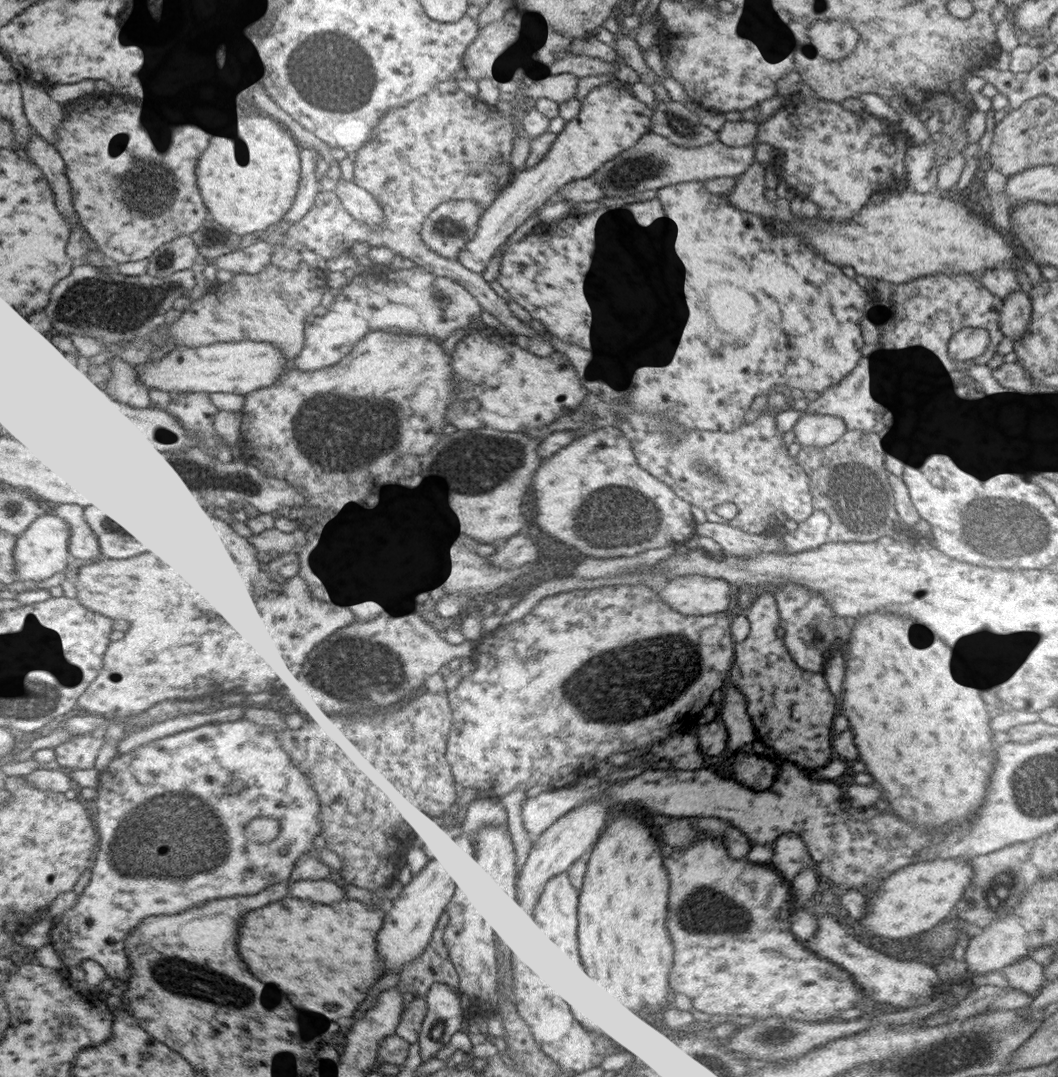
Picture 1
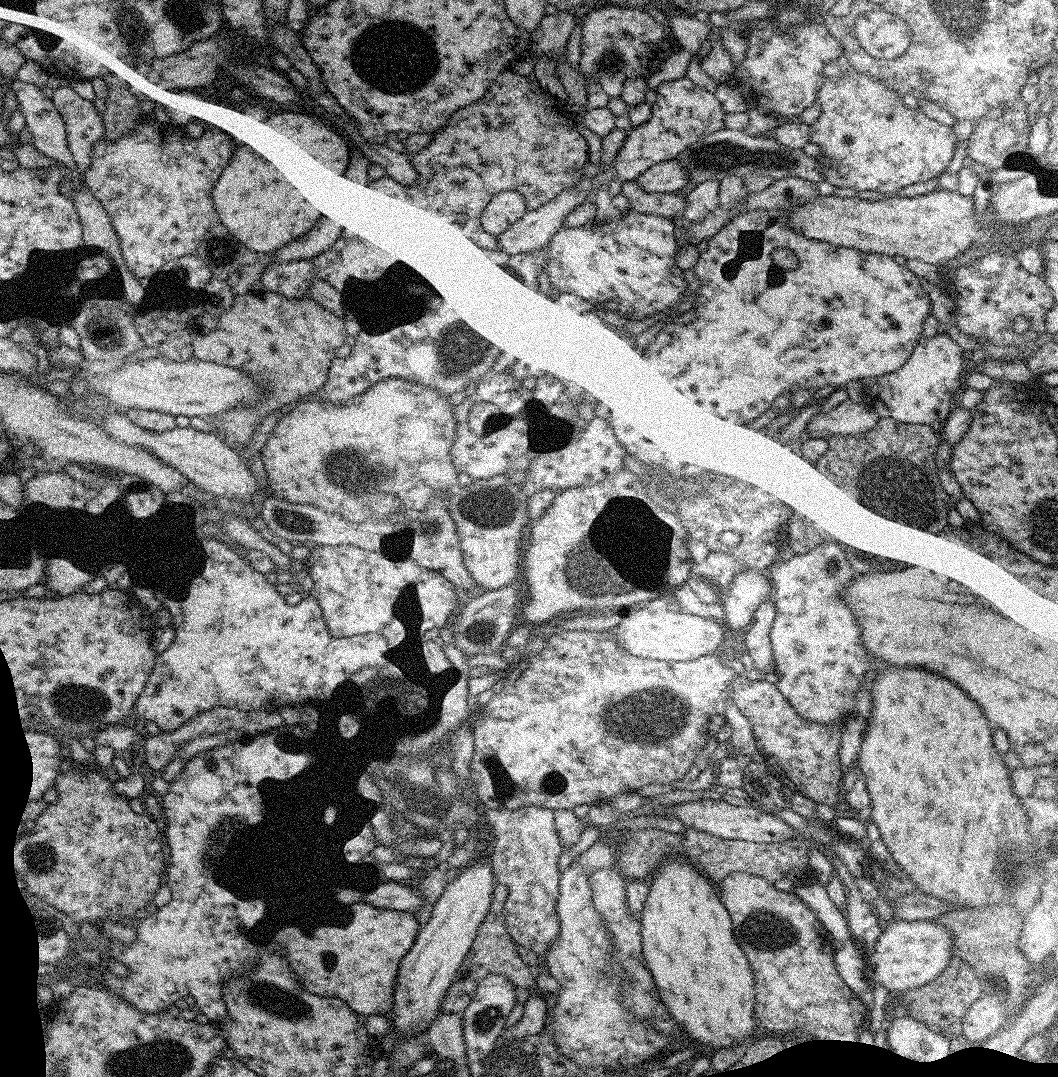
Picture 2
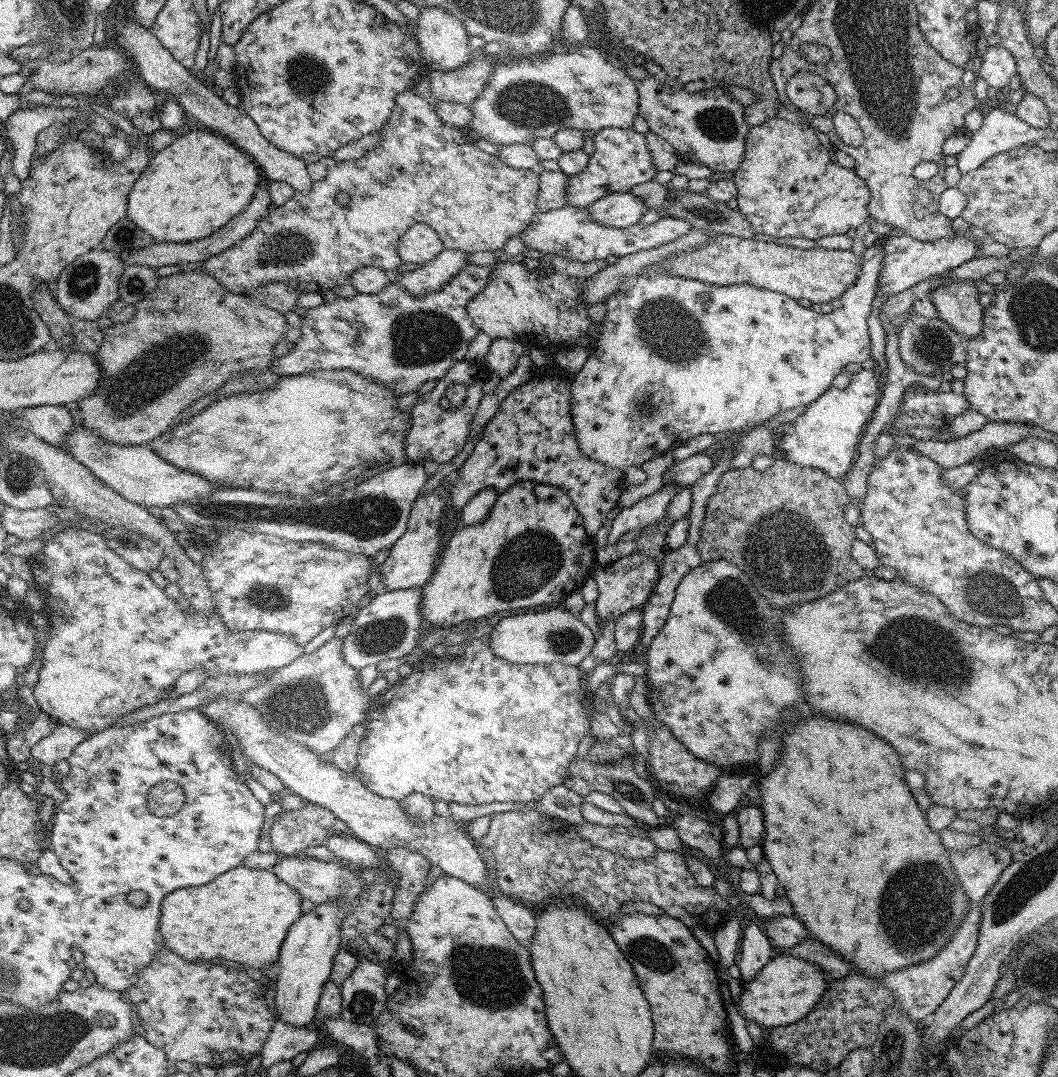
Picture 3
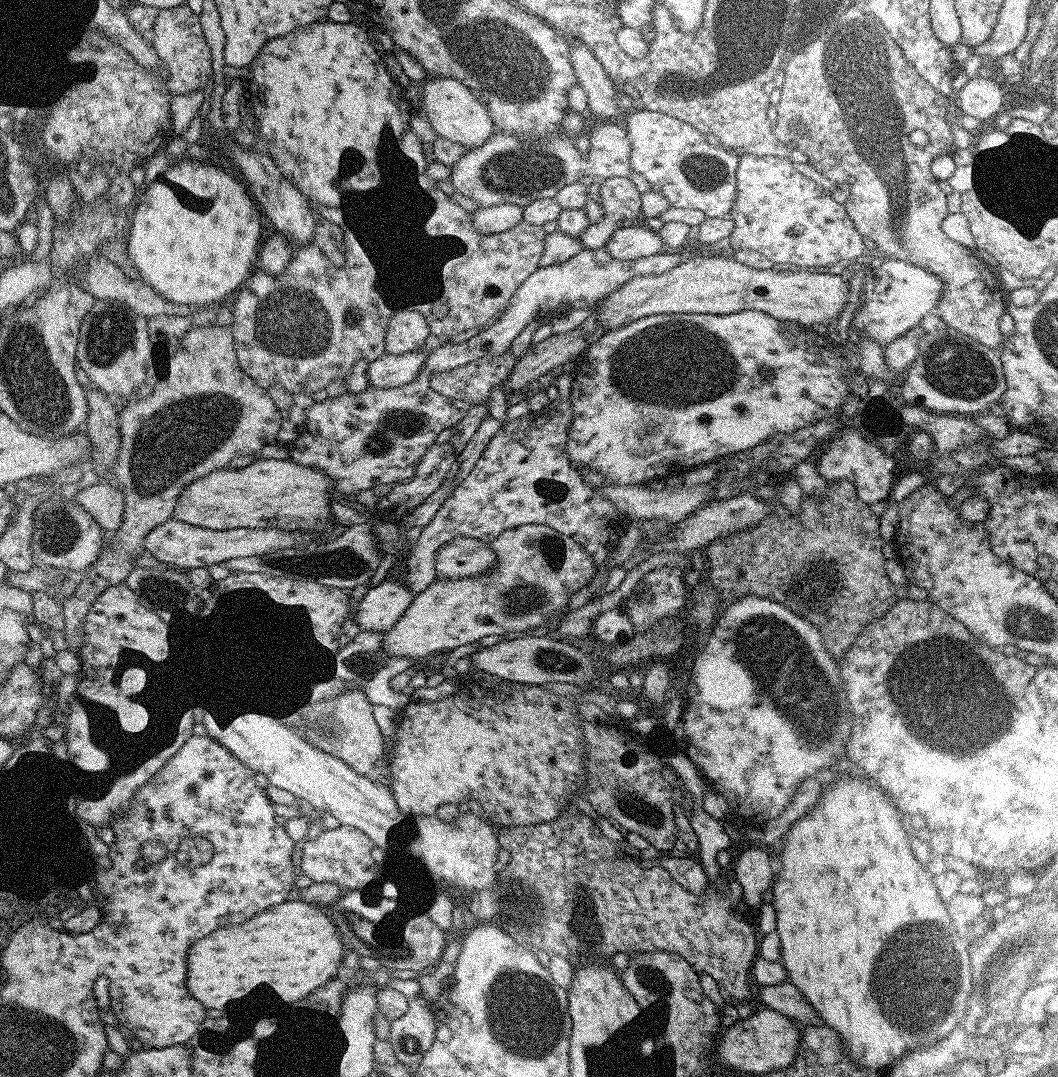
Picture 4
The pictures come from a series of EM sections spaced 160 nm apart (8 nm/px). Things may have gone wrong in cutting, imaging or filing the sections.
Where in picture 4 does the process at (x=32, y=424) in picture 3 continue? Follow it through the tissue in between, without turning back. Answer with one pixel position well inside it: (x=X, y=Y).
(x=105, y=503)

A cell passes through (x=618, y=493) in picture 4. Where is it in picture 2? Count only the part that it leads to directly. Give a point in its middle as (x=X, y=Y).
(x=849, y=419)

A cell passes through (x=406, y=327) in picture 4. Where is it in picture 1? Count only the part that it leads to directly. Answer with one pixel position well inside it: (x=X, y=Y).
(x=451, y=225)

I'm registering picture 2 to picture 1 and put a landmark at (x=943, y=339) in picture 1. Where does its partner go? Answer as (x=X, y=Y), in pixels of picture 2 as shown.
(x=1001, y=320)

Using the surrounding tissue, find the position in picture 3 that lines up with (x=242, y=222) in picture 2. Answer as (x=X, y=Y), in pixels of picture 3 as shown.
(x=172, y=212)

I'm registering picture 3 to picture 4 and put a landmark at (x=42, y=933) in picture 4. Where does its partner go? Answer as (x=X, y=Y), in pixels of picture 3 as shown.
(x=8, y=869)

